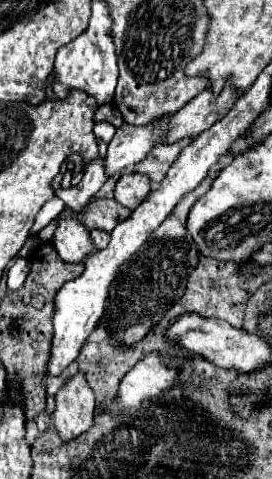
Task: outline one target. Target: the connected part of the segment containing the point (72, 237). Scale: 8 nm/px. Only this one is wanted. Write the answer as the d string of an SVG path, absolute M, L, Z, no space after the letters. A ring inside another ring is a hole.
M77 220L59 222L53 236L53 246L57 248L57 254L61 256L61 260L71 262L71 264L85 262L89 254L93 252L91 234Z

